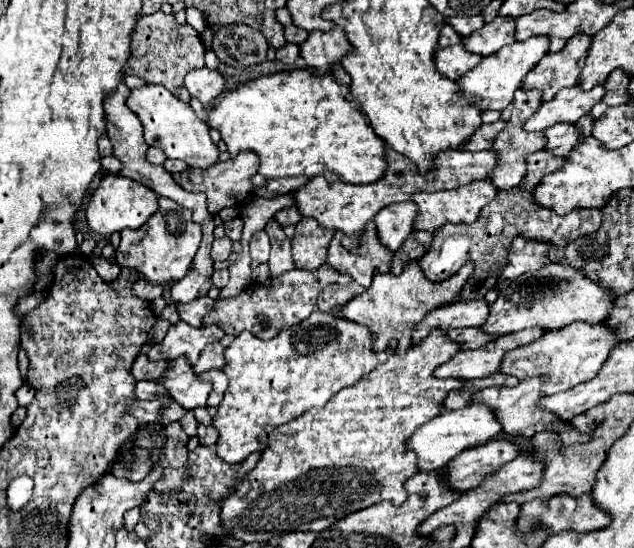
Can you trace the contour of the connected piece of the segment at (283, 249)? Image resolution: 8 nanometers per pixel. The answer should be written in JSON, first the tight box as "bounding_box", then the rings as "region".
{"bounding_box":[264,219,294,277],"region":[[[270,219],[270,223],[266,225],[264,231],[268,231],[268,237],[272,243],[268,265],[270,265],[272,277],[278,277],[294,267],[292,255],[290,255],[290,239],[284,235],[284,229],[274,219]]]}

